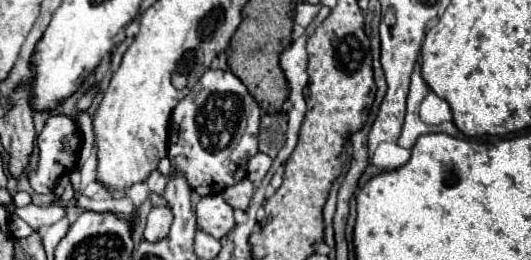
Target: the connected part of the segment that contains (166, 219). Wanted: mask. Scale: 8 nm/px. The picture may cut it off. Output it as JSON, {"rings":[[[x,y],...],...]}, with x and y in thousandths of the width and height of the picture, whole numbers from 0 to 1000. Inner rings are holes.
{"rings":[[[307,788],[307,796],[288,796],[281,835],[277,835],[277,873],[273,873],[273,919],[292,935],[299,919],[307,919],[322,873],[326,850],[326,812]]]}

